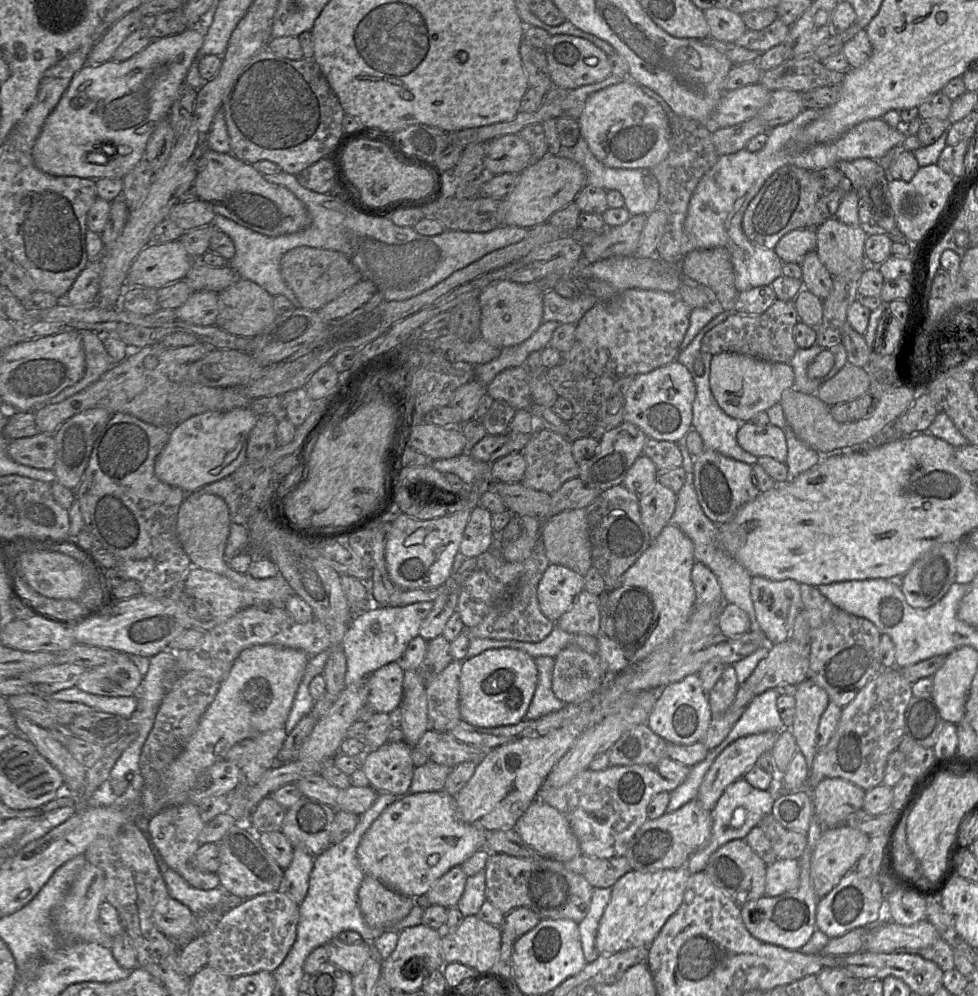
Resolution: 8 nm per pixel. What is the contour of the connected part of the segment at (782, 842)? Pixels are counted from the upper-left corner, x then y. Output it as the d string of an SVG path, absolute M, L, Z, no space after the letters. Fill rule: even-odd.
M770 813L762 818L759 826L770 840L778 859L799 859L807 845L806 833L783 827Z

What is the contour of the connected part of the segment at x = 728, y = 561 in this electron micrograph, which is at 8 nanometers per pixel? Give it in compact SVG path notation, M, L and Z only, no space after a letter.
M685 471L685 474L685 482L677 494L676 507L674 514L670 519L670 524L680 528L681 531L693 542L695 561L706 565L716 576L720 584L725 603L735 604L745 611L750 619L750 632L759 631L761 629L757 623L750 596L752 576L741 564L725 553L717 545L717 534L719 532L718 525L713 523L702 510L697 498L694 480L692 480L690 471Z

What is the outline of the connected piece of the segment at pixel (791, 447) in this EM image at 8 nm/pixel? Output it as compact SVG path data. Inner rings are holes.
M788 425L784 429L784 433L787 441L787 460L785 464L788 468L788 480L795 479L816 466L823 456L799 440Z

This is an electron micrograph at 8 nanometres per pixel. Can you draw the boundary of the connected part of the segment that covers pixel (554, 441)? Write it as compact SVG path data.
M535 427L530 440L522 450L526 459L526 471L522 483L534 490L552 495L566 481L578 477L579 464L573 457L572 443L573 441L556 432Z

